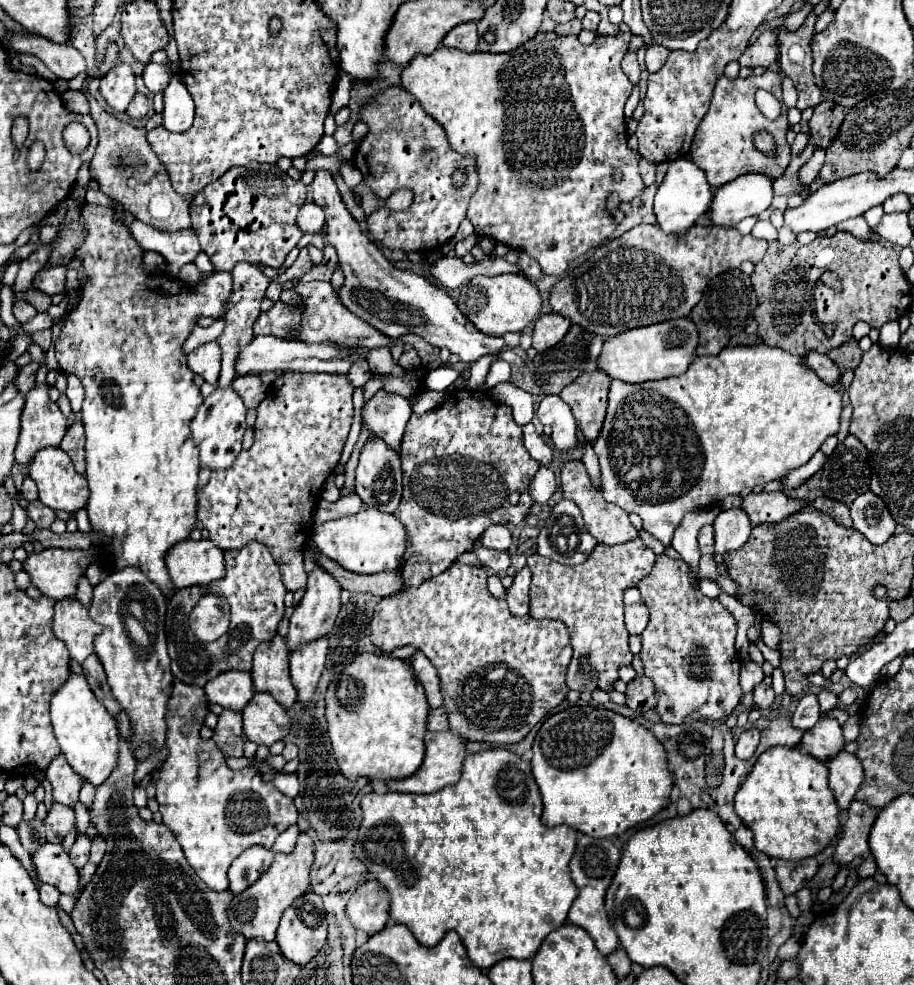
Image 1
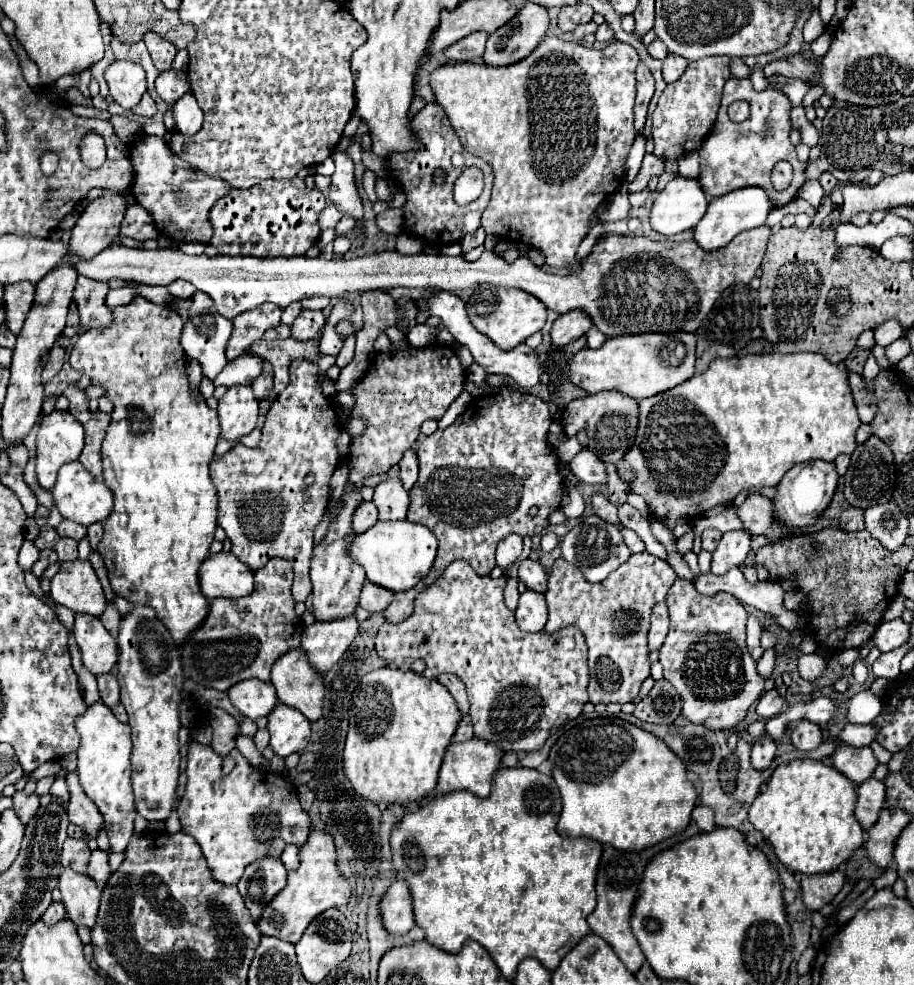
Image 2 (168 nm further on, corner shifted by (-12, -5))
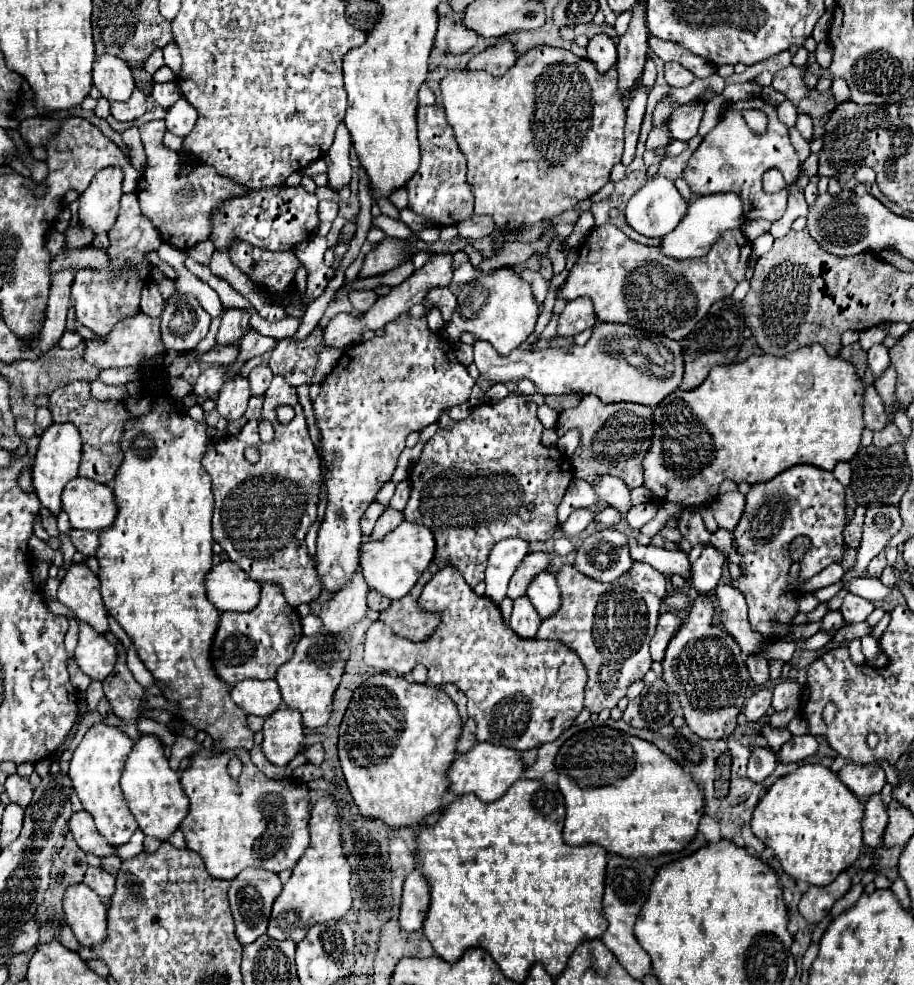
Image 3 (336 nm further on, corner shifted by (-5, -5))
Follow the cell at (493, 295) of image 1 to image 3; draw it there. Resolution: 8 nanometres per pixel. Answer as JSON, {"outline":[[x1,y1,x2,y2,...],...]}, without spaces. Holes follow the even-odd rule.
{"outline":[[510,268,482,274,480,286,462,286,458,294,458,306,452,318,444,324,444,332,450,342,460,342,460,334,470,332,478,340,490,342,498,354,510,354,532,332,538,320,538,304,530,292,530,284,514,274]]}

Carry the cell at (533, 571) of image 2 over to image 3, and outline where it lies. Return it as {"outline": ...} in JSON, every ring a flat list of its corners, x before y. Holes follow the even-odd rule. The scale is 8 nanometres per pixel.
{"outline":[[550,572,538,574,538,578,530,584,528,598,534,604,534,608,538,610,542,620,554,616,560,608,560,590,558,590,556,578]]}

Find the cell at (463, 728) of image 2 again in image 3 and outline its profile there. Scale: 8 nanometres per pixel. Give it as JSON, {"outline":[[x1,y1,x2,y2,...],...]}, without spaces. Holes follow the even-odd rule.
{"outline":[[472,718,466,720,464,728,462,728,462,736,458,740,458,754,466,754,470,752,470,748,476,744,476,724]]}

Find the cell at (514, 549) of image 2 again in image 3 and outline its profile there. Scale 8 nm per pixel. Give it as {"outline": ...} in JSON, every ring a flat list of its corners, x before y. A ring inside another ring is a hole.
{"outline":[[506,538,494,546,488,558,486,580,484,580,486,596,494,604,500,604,506,598,508,582,528,552,530,552,530,544,520,538]]}

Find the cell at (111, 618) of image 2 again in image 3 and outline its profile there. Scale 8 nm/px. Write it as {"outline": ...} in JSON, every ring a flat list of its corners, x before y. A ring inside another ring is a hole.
{"outline":[[108,632,106,638,118,648,118,662,114,666,114,674,110,674,110,678,106,678,104,684,104,694,110,700,112,712,114,716,118,716,122,720,120,730,132,738,138,740,140,732,138,732,138,718,140,718,140,696,144,694,144,688,134,680,132,672,126,666,126,650,124,646,118,646,118,638]]}

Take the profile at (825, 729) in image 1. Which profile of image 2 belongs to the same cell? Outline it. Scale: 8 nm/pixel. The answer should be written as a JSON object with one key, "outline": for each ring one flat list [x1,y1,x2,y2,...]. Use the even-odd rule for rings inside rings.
{"outline":[[837,744,835,752,831,754,831,764,849,780,853,780,855,784,861,784,863,780,871,778,877,766,877,760,869,746,855,748,849,744]]}

